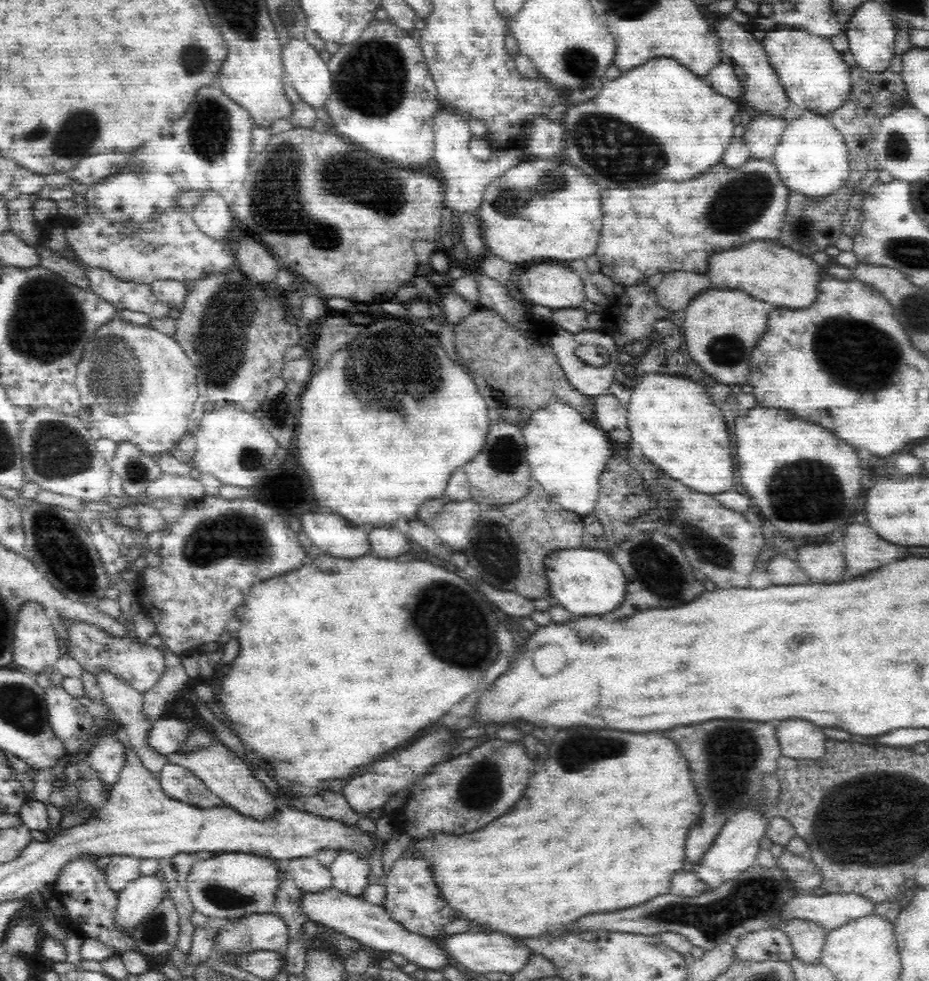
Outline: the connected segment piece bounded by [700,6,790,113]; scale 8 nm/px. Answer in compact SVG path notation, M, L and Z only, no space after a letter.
M700 6L700 13L702 13L702 18L706 21L708 29L718 39L722 59L736 66L743 74L744 92L740 100L752 105L758 112L778 113L788 108L790 103L782 90L782 84L778 82L778 77L774 74L774 69L768 62L764 47L756 40L756 36L746 29L745 23L736 20L731 13L711 12L706 6Z

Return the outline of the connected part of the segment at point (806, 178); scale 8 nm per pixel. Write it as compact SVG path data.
M801 112L802 118L790 123L790 128L784 132L780 142L771 154L770 162L775 167L776 175L782 185L786 185L789 192L802 193L808 196L819 197L834 193L839 187L850 179L849 165L844 151L844 142L841 135L836 132L832 124L826 122L820 115Z

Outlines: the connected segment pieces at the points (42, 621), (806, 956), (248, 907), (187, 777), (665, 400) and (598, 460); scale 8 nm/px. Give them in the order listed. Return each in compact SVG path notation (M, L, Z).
M32 604L22 608L13 636L11 662L34 678L56 670L56 663L62 655L47 615L42 608L35 608Z
M793 918L782 928L794 943L797 957L802 960L819 960L827 931L809 918Z
M219 853L204 862L196 862L186 876L186 892L195 910L220 921L245 917L250 913L270 911L274 898L276 879L267 864L244 853Z
M165 764L158 772L158 784L167 797L202 811L228 808L212 789L190 768L179 764Z
M646 373L637 380L631 390L630 402L625 406L629 441L640 444L644 454L664 476L674 478L698 492L726 492L735 484L732 482L733 462L728 432L722 414L710 404L710 398L704 392L696 390L696 385L690 386L686 384L686 379L676 376Z
M564 403L534 408L530 419L519 430L529 478L564 508L582 515L590 513L598 494L600 468L608 452L608 438L604 432L589 423L587 416Z

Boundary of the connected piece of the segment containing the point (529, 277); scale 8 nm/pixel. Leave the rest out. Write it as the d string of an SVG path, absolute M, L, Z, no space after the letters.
M526 263L511 279L525 298L551 309L578 309L586 300L580 276L558 263Z

